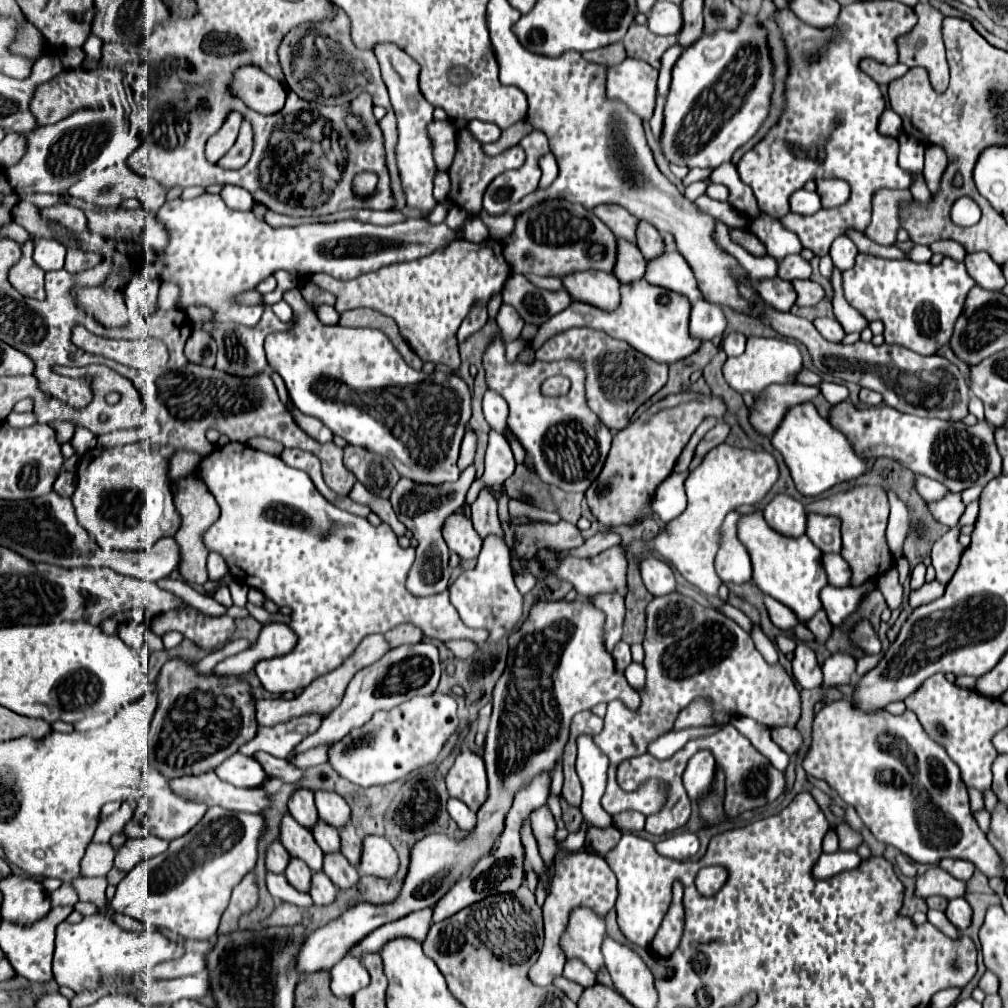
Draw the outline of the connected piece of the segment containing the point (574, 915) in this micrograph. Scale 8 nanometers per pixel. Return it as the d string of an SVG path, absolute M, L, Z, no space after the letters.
M576 907L570 911L568 927L560 939L560 947L566 959L580 959L594 973L604 967L602 941L606 937L606 921L588 907Z

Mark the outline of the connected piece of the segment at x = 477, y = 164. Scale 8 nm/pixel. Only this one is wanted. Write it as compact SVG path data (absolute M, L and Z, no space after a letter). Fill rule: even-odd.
M466 128L456 131L456 145L458 145L458 151L456 151L454 163L450 165L450 171L448 171L450 179L452 179L452 191L450 191L448 197L454 203L458 203L460 207L464 207L468 213L478 213L482 210L480 207L468 208L468 205L480 205L486 187L490 185L490 181L494 177L498 177L500 173L504 173L508 169L520 169L524 165L524 161L526 161L522 147L510 147L510 149L506 149L504 153L500 153L496 157L484 155L482 149L480 149L480 143L468 135Z

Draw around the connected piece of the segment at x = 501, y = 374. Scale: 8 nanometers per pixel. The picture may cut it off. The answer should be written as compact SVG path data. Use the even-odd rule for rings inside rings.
M496 333L482 357L486 371L486 383L492 391L500 393L508 407L508 429L516 435L520 445L530 455L540 479L552 487L564 491L586 491L588 485L598 477L612 443L612 431L602 425L598 415L586 405L586 371L580 359L562 361L514 361L506 359L506 341L502 333ZM552 375L564 375L572 387L562 397L542 395L542 383Z

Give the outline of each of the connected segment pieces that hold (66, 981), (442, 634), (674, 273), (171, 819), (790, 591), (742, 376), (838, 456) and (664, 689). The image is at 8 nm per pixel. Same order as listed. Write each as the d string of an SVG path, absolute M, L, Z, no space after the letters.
M100 914L84 917L77 924L62 921L56 927L56 951L54 951L54 979L60 987L70 987L76 993L86 989L98 989L108 981L132 983L140 973L152 967L182 957L184 949L160 931L126 931Z
M228 443L200 461L196 473L216 497L222 511L220 519L204 535L206 547L218 551L226 559L238 583L256 587L276 605L292 609L288 627L298 637L296 647L282 657L272 657L256 665L256 675L266 691L286 693L304 689L320 675L342 665L366 635L386 633L400 623L414 623L426 637L442 643L450 639L470 639L482 645L486 641L486 631L466 629L450 601L450 591L416 597L406 589L406 577L414 563L416 549L400 547L390 525L380 523L374 527L364 517L338 509L316 491L312 479L304 471L288 467L278 455L252 449L244 443Z
M668 251L662 257L648 261L646 281L652 285L670 289L674 293L682 293L684 297L690 299L690 303L702 297L694 271L678 251Z
M162 781L160 785L152 785L146 789L146 795L142 799L138 799L138 807L132 815L132 819L126 823L124 827L124 835L128 839L140 839L140 837L146 837L148 833L154 835L154 837L160 837L160 839L176 839L176 837L182 837L186 835L202 817L204 813L208 811L206 805L202 803L194 803L194 801L186 801L184 797L176 795L168 781Z
M758 511L758 513L746 515L740 519L738 539L746 545L746 549L750 553L752 569L754 569L752 579L762 593L766 593L766 595L778 599L780 603L784 603L786 607L790 607L796 613L796 617L800 619L800 623L810 621L810 617L814 617L814 613L818 613L818 609L822 609L820 589L824 589L828 585L828 577L822 567L822 553L812 545L812 541L806 535L798 537L798 539L782 537L766 525L762 511Z
M750 337L746 343L746 351L740 357L732 357L724 363L724 379L732 389L740 395L750 393L752 399L760 399L766 387L774 383L796 383L796 375L804 369L800 349L784 339L764 339L764 337Z
M812 403L796 405L786 413L784 421L772 435L772 445L782 453L786 465L790 467L796 489L808 497L820 495L828 491L828 487L834 487L842 481L858 479L868 471L866 461L858 457L850 439L842 435L840 429L832 427L828 419L820 417Z
M670 593L670 595L664 595L664 597L654 597L648 603L646 613L648 613L648 623L646 623L646 637L644 637L644 643L642 643L644 651L646 651L646 659L644 659L646 691L640 693L642 695L642 707L636 713L636 711L626 709L622 705L622 701L608 703L608 713L604 717L604 729L602 729L600 735L594 737L596 745L610 757L608 787L606 787L604 797L602 797L602 807L610 815L618 815L622 811L640 811L644 815L654 815L664 807L667 790L665 783L652 780L640 785L636 789L636 793L626 793L616 781L616 769L622 761L644 755L650 741L668 733L672 729L672 723L674 723L676 715L692 699L696 699L700 695L710 697L714 701L716 709L726 709L732 715L752 717L754 721L760 721L768 727L796 725L796 721L800 717L800 693L798 693L792 677L784 669L768 665L764 661L764 657L758 653L758 649L754 647L752 637L738 623L734 623L730 617L726 617L724 613L720 613L716 609L702 607L694 599L690 599L682 593Z

